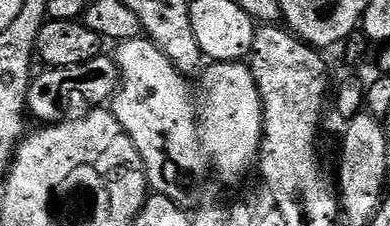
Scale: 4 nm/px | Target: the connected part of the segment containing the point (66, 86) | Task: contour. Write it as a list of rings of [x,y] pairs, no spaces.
[[[100,56],[68,70],[47,68],[42,72],[44,74],[36,73],[31,79],[31,87],[27,90],[27,109],[32,119],[40,118],[43,124],[64,121],[63,110],[68,110],[68,115],[79,116],[88,107],[102,107],[114,99],[121,85],[121,73],[111,56]]]

